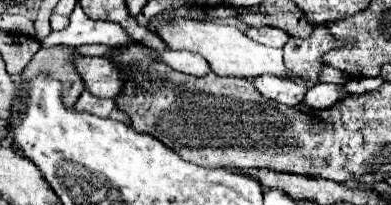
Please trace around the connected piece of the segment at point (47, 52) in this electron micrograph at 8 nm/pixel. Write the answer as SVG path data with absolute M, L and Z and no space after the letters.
M55 45L49 49L41 47L21 73L23 97L27 97L29 79L41 71L47 71L49 75L53 75L63 83L63 101L67 107L73 107L81 91L85 89L85 81L81 81L81 75L77 73L77 67L73 63L75 57L79 57L79 51L75 47L65 47L65 45Z

